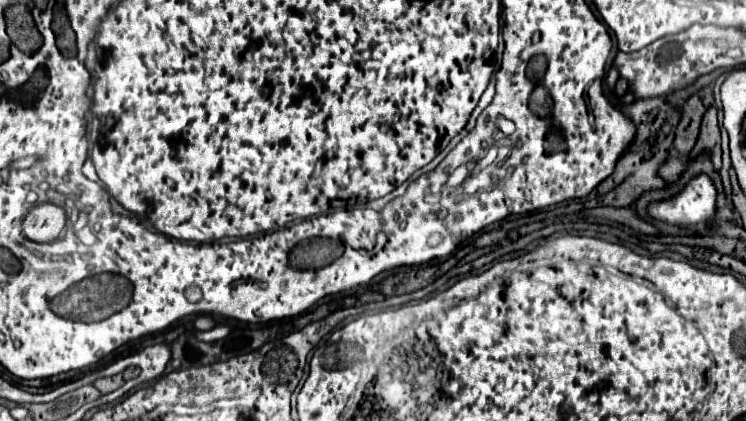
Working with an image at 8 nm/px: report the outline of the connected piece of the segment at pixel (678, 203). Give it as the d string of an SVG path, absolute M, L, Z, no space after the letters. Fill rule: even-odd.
M698 175L692 179L684 191L668 201L658 201L650 205L650 215L658 221L672 225L692 225L708 221L716 213L716 187L710 177Z

